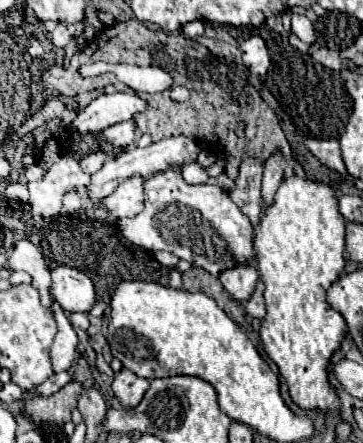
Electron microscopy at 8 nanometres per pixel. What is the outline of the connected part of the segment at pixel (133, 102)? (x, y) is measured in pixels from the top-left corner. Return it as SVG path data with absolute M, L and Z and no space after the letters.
M116 91L112 95L98 95L76 119L70 127L78 133L98 133L108 129L110 125L130 121L134 115L146 111L146 101L140 99L136 93L122 93Z

